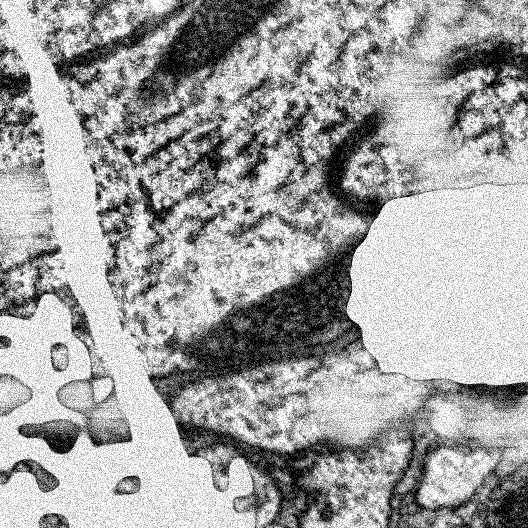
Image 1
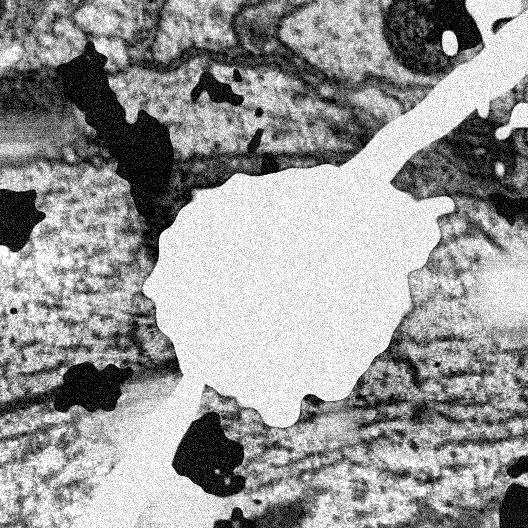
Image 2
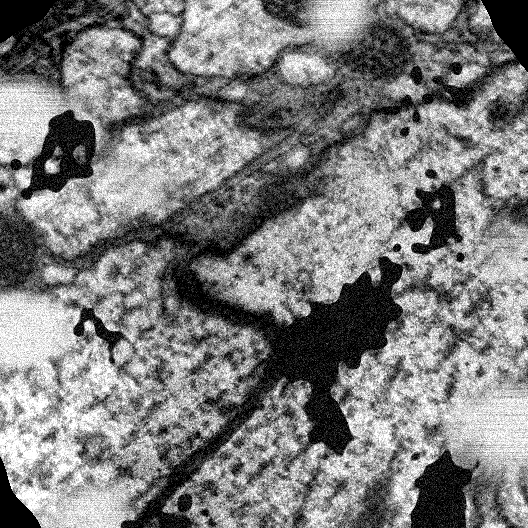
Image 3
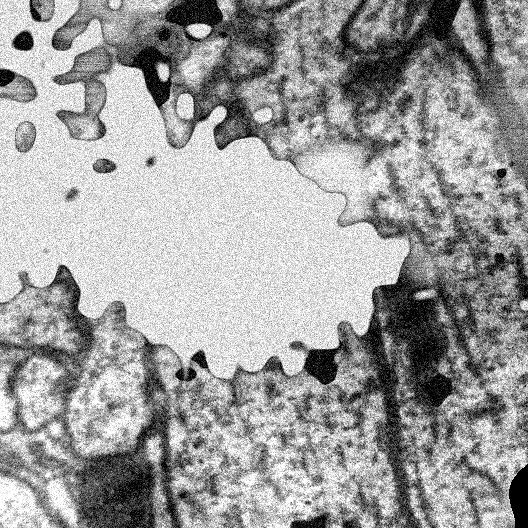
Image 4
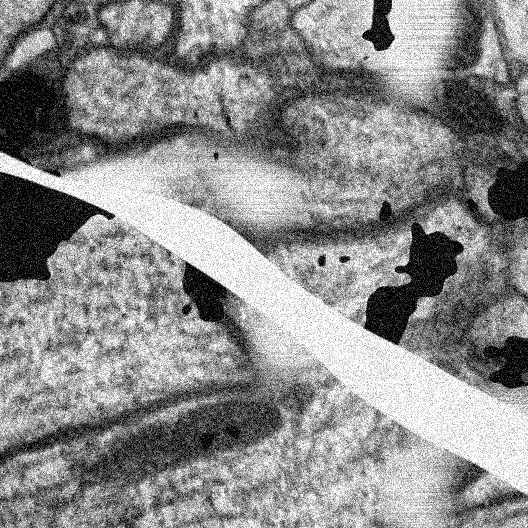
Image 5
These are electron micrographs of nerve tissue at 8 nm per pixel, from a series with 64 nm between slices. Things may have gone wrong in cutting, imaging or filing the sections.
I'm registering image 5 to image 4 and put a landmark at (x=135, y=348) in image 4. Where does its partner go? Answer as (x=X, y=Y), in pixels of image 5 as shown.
(x=186, y=115)

